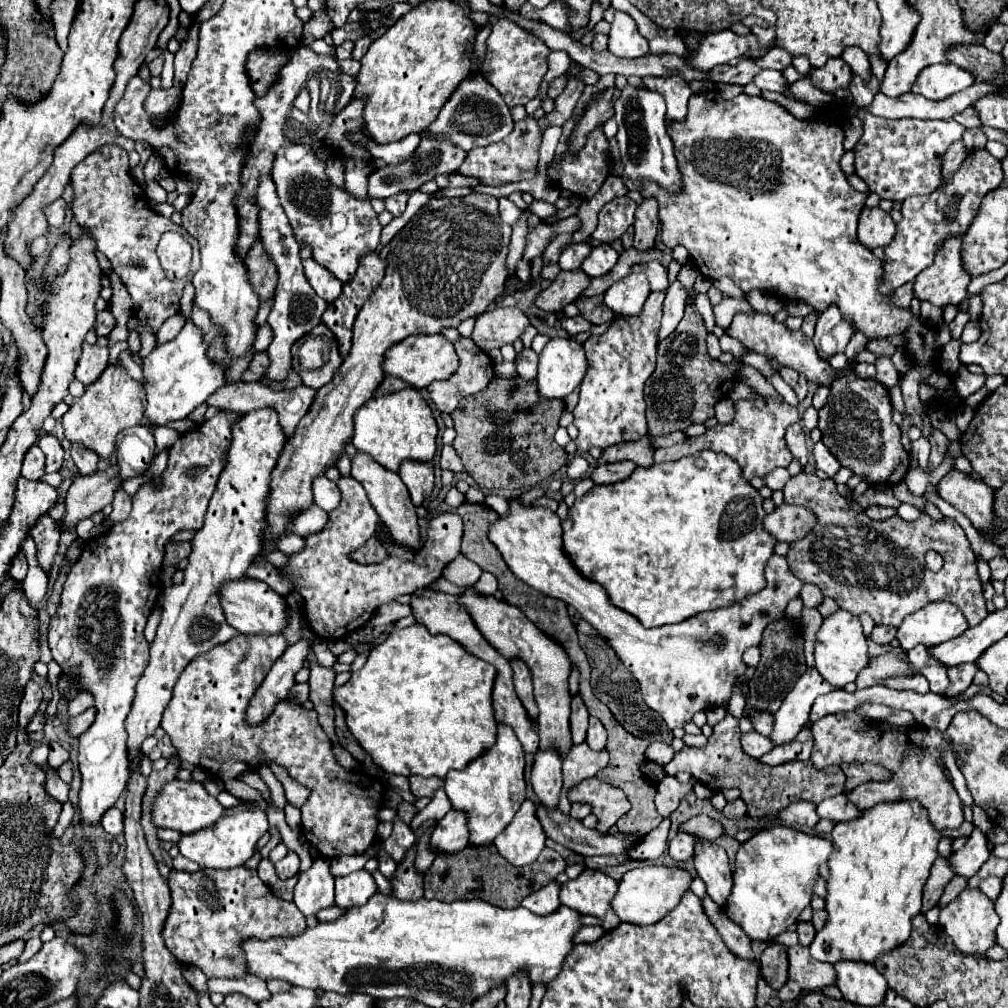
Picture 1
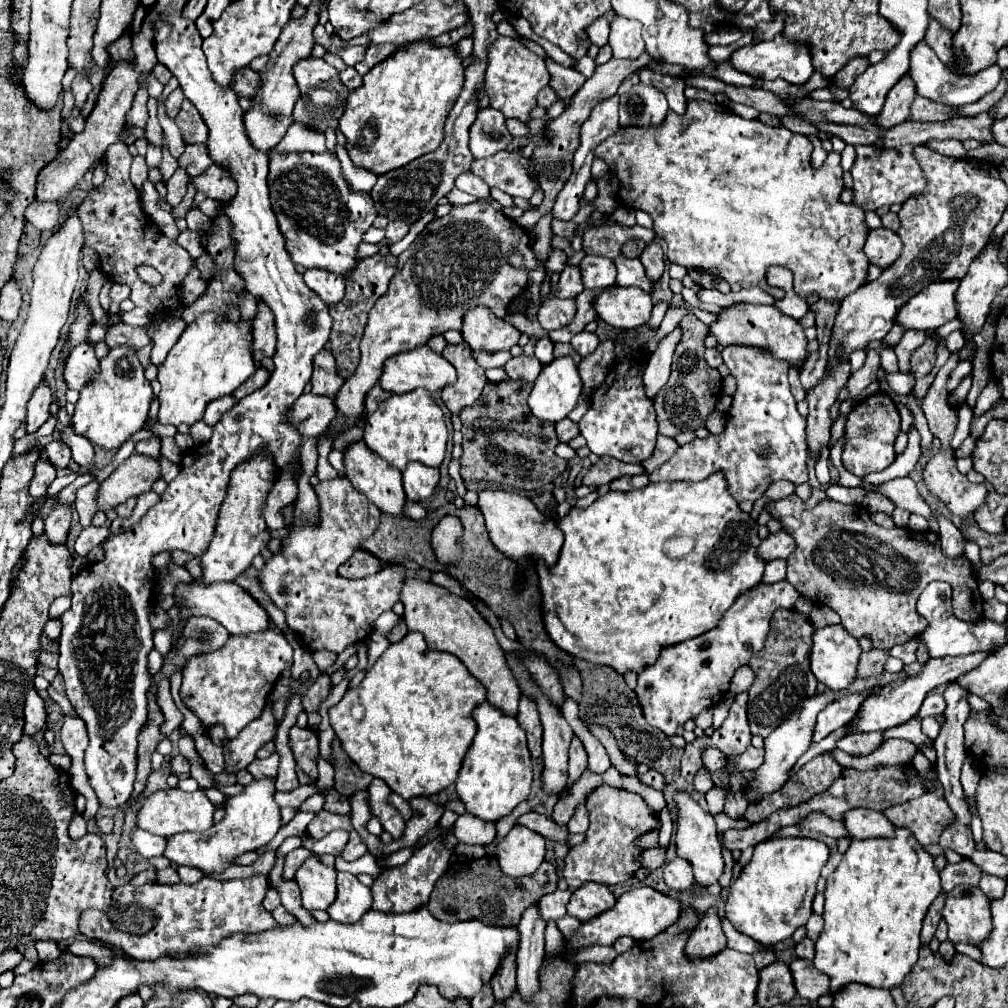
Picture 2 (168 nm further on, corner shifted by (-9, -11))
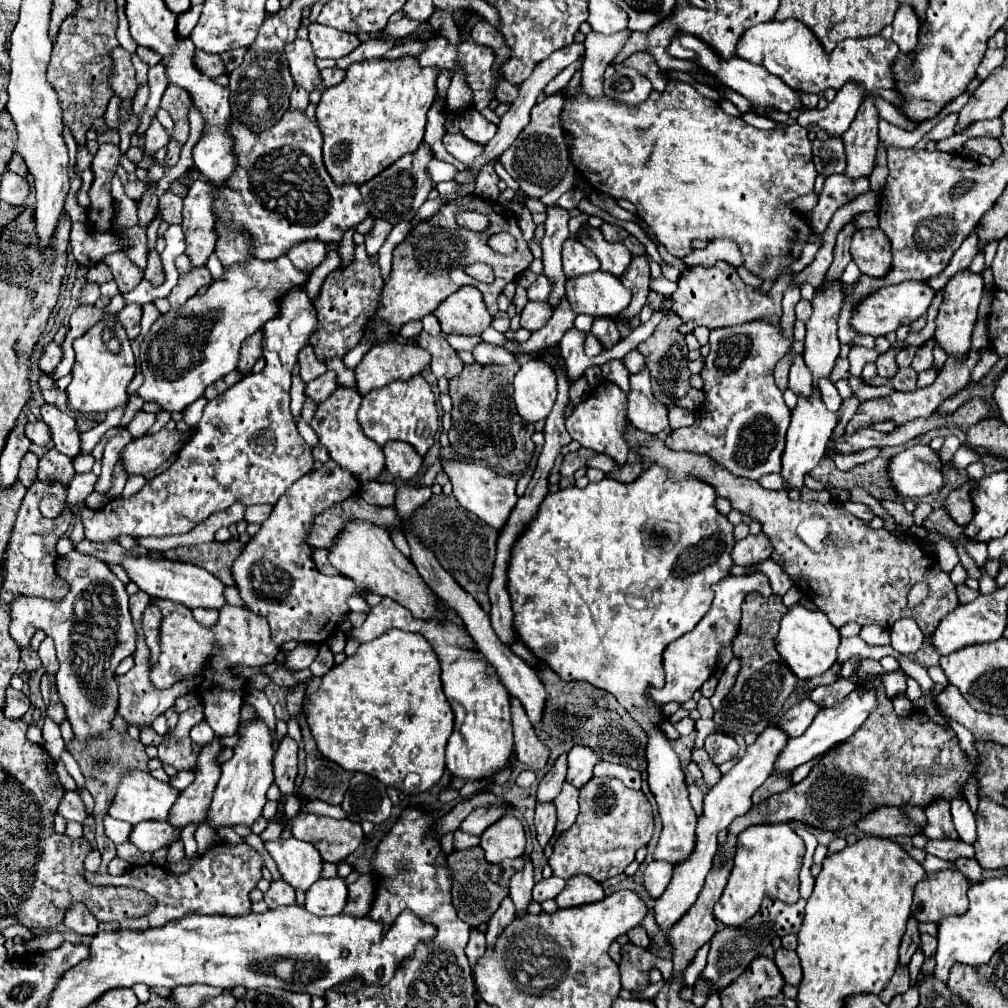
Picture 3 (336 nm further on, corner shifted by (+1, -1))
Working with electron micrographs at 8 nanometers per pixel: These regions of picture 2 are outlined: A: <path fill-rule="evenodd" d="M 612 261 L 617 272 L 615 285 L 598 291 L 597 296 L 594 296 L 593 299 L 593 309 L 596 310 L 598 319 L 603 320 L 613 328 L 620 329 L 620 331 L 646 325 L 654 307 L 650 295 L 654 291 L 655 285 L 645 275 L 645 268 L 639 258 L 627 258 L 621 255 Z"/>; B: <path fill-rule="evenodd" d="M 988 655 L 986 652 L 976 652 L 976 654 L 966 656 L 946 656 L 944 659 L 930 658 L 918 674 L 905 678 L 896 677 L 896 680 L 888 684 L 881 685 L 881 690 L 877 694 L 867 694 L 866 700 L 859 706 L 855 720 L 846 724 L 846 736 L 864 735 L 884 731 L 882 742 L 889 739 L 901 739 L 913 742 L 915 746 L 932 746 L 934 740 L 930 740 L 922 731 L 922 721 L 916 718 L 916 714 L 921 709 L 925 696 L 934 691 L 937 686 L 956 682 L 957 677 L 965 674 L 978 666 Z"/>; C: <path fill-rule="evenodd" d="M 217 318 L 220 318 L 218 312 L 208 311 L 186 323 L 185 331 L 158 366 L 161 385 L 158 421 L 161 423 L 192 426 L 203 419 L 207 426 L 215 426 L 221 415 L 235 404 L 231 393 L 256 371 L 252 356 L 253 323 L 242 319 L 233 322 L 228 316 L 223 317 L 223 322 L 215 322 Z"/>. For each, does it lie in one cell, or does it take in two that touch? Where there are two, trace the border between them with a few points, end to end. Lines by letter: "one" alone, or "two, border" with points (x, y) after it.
A: two, border (615, 285), (639, 287), (649, 295)
B: two, border (914, 717), (899, 724), (884, 731)
C: two, border (230, 395), (215, 398), (205, 408), (201, 416), (202, 418)

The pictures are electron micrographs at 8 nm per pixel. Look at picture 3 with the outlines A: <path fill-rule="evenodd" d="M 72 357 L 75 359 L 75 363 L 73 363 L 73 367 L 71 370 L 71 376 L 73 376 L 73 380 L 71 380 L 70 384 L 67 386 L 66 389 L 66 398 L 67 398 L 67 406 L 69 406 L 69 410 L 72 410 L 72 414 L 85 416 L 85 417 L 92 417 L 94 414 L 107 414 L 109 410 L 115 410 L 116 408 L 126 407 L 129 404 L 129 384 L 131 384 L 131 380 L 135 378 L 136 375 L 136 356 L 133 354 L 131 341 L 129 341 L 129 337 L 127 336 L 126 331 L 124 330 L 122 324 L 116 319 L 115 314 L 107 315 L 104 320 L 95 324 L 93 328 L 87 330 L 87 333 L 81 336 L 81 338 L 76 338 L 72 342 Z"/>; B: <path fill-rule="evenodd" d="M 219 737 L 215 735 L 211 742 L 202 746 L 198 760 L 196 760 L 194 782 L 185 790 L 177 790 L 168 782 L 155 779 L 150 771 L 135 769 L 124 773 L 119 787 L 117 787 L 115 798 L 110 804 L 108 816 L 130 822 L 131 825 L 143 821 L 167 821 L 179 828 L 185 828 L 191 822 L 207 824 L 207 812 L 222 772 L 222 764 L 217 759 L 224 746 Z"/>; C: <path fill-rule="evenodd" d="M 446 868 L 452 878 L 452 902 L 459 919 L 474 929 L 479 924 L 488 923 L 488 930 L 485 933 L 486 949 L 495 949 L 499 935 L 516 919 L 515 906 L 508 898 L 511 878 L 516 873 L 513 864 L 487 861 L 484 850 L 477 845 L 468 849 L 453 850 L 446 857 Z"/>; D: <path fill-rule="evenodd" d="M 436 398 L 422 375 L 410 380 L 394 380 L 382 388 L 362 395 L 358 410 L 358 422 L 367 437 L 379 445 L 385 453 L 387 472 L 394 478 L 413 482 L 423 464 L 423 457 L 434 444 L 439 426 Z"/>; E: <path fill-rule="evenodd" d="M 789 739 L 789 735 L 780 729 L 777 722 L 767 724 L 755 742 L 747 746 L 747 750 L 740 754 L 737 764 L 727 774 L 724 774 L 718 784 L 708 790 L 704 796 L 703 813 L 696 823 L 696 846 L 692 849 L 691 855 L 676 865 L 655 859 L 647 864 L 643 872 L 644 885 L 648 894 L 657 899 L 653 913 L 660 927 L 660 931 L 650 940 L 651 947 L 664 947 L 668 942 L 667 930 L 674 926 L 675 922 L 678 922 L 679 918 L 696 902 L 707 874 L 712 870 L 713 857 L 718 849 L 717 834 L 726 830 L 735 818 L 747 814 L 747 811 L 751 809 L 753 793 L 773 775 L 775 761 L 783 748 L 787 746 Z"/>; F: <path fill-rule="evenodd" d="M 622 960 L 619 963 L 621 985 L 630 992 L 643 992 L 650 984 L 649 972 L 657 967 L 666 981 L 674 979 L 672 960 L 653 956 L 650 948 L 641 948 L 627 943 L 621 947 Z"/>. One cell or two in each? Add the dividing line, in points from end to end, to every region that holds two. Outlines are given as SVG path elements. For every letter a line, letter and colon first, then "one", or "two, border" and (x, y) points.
A: one
B: two, border (181, 791), (170, 808), (168, 818), (165, 820)
C: two, border (507, 897), (491, 915), (488, 922)
D: two, border (381, 448), (391, 440), (406, 441), (422, 457)
E: two, border (674, 865), (671, 871), (670, 882), (658, 899)
F: one

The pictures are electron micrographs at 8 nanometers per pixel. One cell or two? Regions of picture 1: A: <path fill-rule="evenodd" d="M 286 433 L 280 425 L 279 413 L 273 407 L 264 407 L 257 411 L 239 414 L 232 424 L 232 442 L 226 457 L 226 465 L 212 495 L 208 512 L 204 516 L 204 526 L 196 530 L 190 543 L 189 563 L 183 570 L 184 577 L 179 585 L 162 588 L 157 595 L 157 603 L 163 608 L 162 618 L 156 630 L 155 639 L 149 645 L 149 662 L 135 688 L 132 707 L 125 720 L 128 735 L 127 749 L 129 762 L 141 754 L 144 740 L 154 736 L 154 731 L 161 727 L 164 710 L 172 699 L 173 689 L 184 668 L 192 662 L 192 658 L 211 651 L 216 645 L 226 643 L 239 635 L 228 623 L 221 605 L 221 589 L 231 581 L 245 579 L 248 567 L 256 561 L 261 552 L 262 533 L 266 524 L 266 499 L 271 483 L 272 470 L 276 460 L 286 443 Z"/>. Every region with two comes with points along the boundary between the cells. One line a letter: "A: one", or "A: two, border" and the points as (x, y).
A: one

